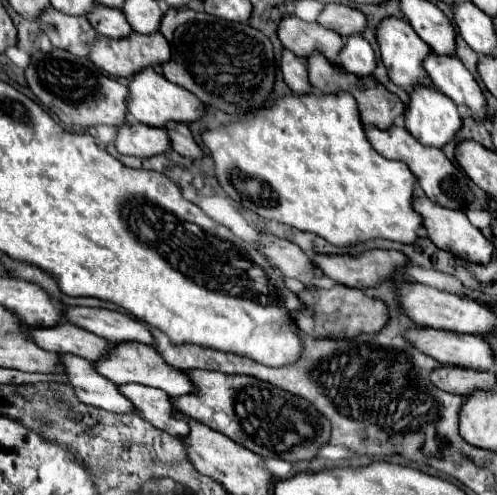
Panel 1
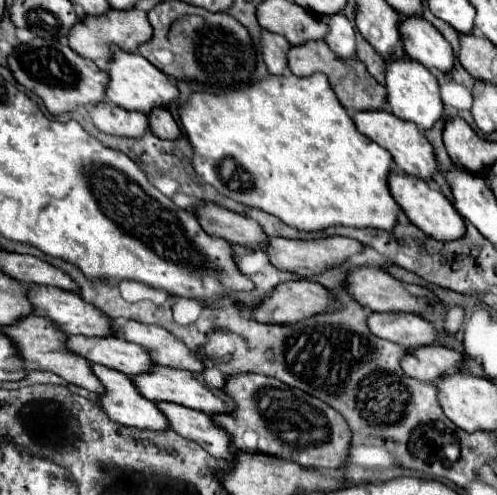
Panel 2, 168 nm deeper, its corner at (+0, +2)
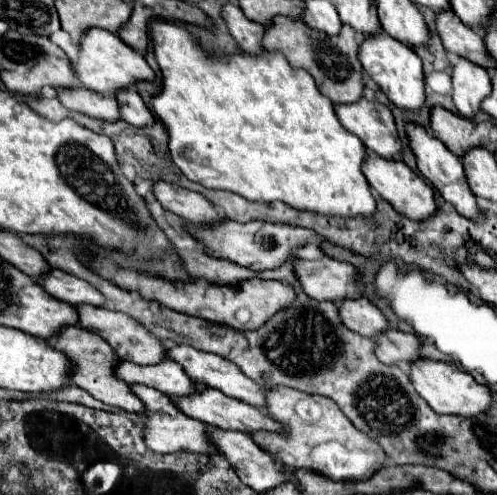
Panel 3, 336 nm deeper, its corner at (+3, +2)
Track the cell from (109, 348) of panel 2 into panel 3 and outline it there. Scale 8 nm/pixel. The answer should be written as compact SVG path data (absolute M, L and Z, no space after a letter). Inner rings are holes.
M164 359L164 363L158 365L136 365L130 361L122 361L116 367L116 375L126 383L140 383L148 385L152 389L158 389L172 397L186 397L196 393L202 385L188 379L180 363L172 359Z

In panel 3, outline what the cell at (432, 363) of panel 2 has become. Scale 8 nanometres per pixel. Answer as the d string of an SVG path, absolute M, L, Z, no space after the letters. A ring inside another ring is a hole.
M388 329L388 331L384 331L384 335L376 335L374 341L376 341L374 355L386 365L406 367L408 363L418 359L420 341L412 333L402 333L398 329Z

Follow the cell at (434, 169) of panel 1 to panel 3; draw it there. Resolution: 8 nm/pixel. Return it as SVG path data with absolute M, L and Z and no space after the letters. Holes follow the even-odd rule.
M360 99L358 103L334 105L334 111L342 127L354 133L366 149L386 159L398 159L402 145L396 135L394 117L386 105Z

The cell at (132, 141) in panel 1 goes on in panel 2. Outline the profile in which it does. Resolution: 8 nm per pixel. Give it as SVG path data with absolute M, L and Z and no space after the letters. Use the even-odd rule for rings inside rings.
M109 101L93 107L91 117L99 131L115 137L139 139L139 135L145 135L149 131L147 115L137 111L123 111L123 107L115 107L115 103L111 105Z

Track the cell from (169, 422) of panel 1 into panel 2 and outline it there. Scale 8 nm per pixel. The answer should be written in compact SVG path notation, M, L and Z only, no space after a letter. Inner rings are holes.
M155 403L155 407L159 407L163 415L167 415L167 421L171 423L171 429L175 433L199 443L217 459L233 461L229 435L221 427L217 427L207 413L199 413L179 403Z

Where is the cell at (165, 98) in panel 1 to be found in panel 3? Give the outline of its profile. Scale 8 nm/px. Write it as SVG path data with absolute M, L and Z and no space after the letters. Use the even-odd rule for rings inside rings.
M92 27L84 33L80 47L78 47L78 59L72 61L74 75L78 83L86 89L92 89L102 95L114 95L118 89L126 89L142 79L154 79L154 71L146 63L140 51L128 47L120 37L114 33L108 33L106 29Z

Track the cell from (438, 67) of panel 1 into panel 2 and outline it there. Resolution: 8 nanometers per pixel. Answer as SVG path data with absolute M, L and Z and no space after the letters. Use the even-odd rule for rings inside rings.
M407 17L401 21L401 35L405 53L429 67L431 73L451 73L455 65L455 53L449 41L425 19Z

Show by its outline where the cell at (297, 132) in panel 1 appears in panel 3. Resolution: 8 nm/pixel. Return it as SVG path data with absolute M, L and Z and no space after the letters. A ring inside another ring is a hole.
M156 19L150 23L150 39L152 39L152 49L154 49L154 57L160 65L162 71L162 91L160 95L154 95L150 99L152 111L156 115L156 119L162 121L162 125L168 131L168 149L172 155L174 165L194 183L200 183L208 189L224 189L224 191L232 191L238 193L242 197L246 197L248 201L264 201L264 203L272 203L272 201L282 201L294 209L300 211L316 211L322 215L338 215L338 217L356 217L356 215L372 215L376 211L376 199L370 193L370 187L366 183L366 177L360 171L360 163L366 157L366 149L362 145L362 141L348 133L340 121L336 119L334 113L334 105L330 103L328 97L320 95L312 75L308 75L308 71L296 71L288 65L288 61L284 59L284 55L280 55L280 51L260 51L256 55L250 55L246 51L234 53L234 55L212 55L208 51L204 51L200 47L200 43L182 27L176 25L172 21L162 21Z

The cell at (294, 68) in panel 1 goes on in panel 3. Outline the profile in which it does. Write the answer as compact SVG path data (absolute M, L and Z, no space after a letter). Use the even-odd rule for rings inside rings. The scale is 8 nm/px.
M226 3L220 13L222 13L222 19L228 25L230 35L236 39L236 43L240 45L240 49L250 51L250 53L262 51L264 25L252 23L250 19L246 19L246 15L240 11L240 7L232 5L232 3Z

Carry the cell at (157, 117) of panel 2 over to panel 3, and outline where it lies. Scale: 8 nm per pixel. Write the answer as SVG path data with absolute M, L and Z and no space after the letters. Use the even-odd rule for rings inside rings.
M134 89L116 93L116 101L120 103L120 119L124 119L126 123L138 125L138 127L154 123L152 111L142 103L140 95Z

